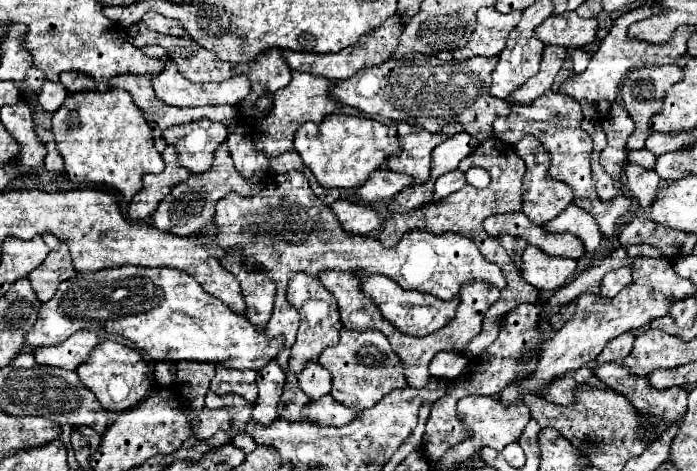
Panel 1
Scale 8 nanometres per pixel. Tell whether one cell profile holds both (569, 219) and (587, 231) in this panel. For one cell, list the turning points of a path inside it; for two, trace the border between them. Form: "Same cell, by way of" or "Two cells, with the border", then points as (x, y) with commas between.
Same cell, by way of (578, 224)

